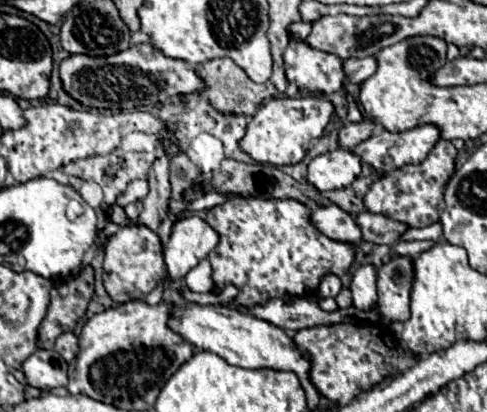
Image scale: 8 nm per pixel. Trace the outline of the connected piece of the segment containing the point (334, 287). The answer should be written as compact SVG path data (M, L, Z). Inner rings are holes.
M327 275L327 277L323 277L323 281L321 281L321 285L319 285L319 297L337 297L337 293L341 291L341 281L339 281L339 277L335 277L335 275Z

